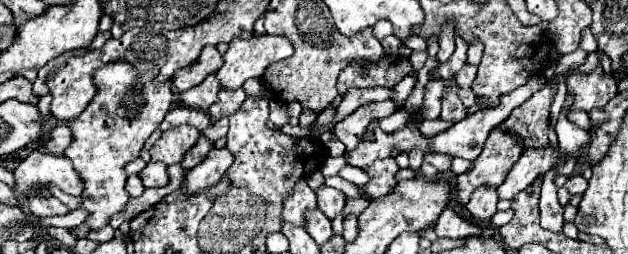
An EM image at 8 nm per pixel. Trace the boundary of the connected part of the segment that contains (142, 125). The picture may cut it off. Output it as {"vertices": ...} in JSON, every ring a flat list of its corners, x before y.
{"vertices":[[109,63,95,71,95,83,99,85,99,95,79,117,69,121,75,143,65,151,65,157,71,159,83,181,79,209,89,213,85,225,91,231,103,229,113,215,125,209,131,195,125,189,127,173,123,167,127,161,139,157,145,139,157,129,173,103,171,81,155,83,155,69,135,75,127,63]]}

